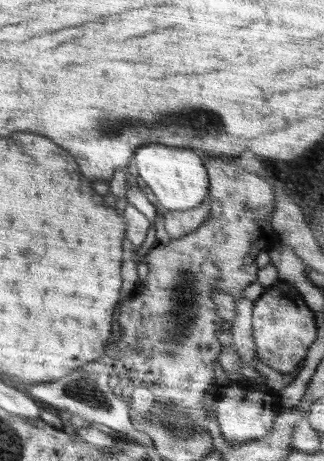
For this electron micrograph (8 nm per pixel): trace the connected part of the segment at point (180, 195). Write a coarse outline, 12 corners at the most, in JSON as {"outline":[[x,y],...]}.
{"outline":[[146,145],[132,162],[164,210],[200,205],[200,152]]}

